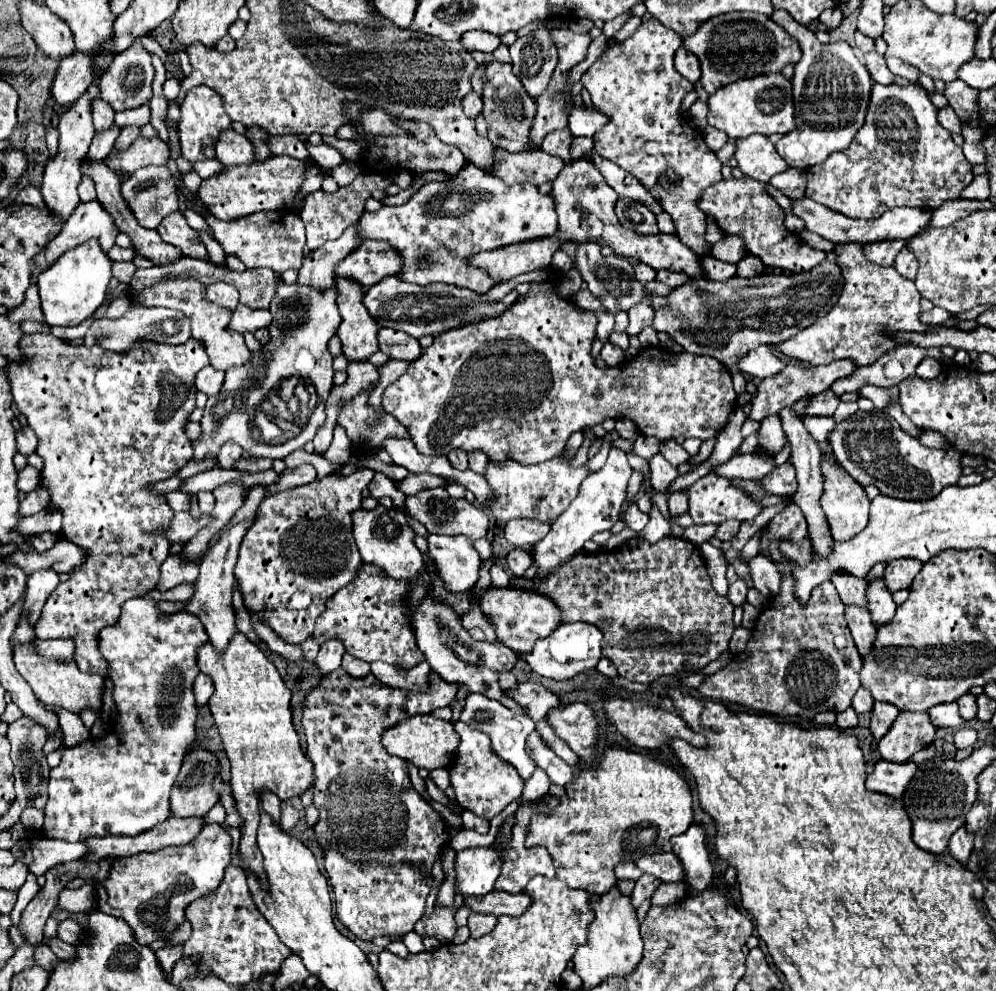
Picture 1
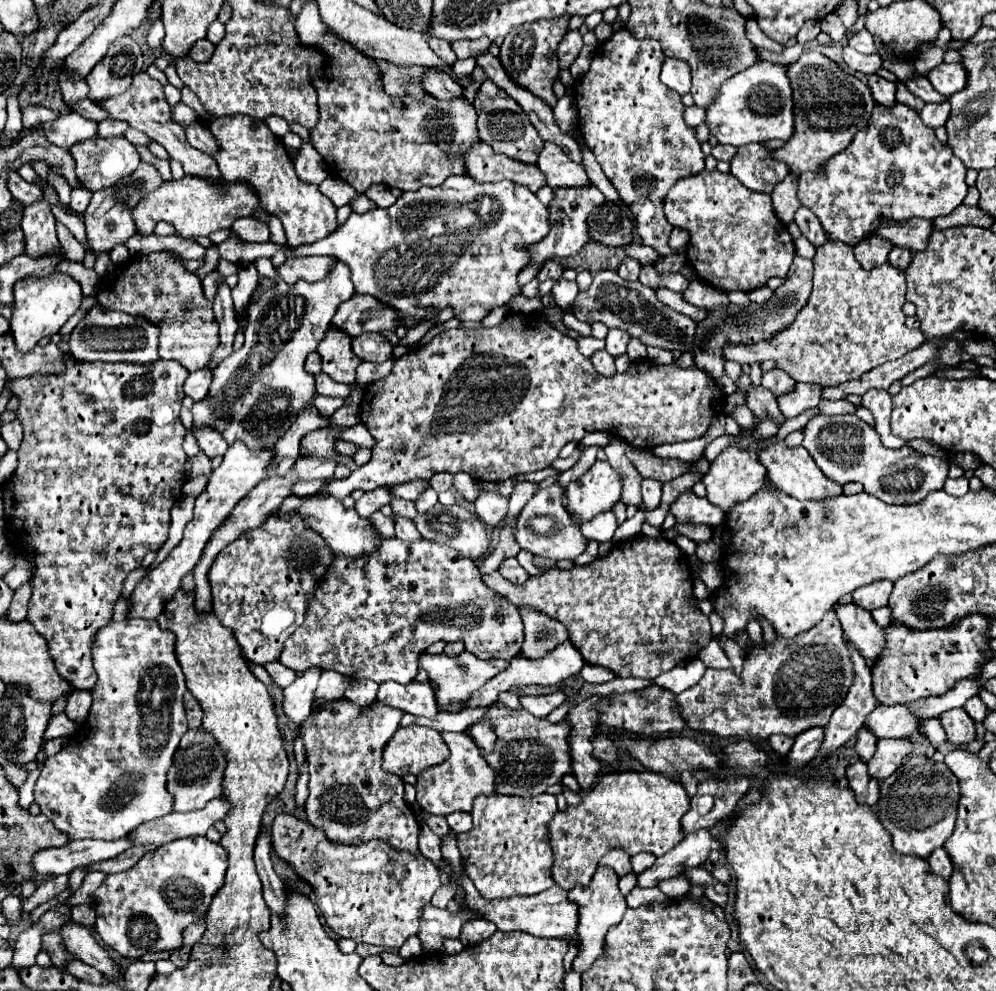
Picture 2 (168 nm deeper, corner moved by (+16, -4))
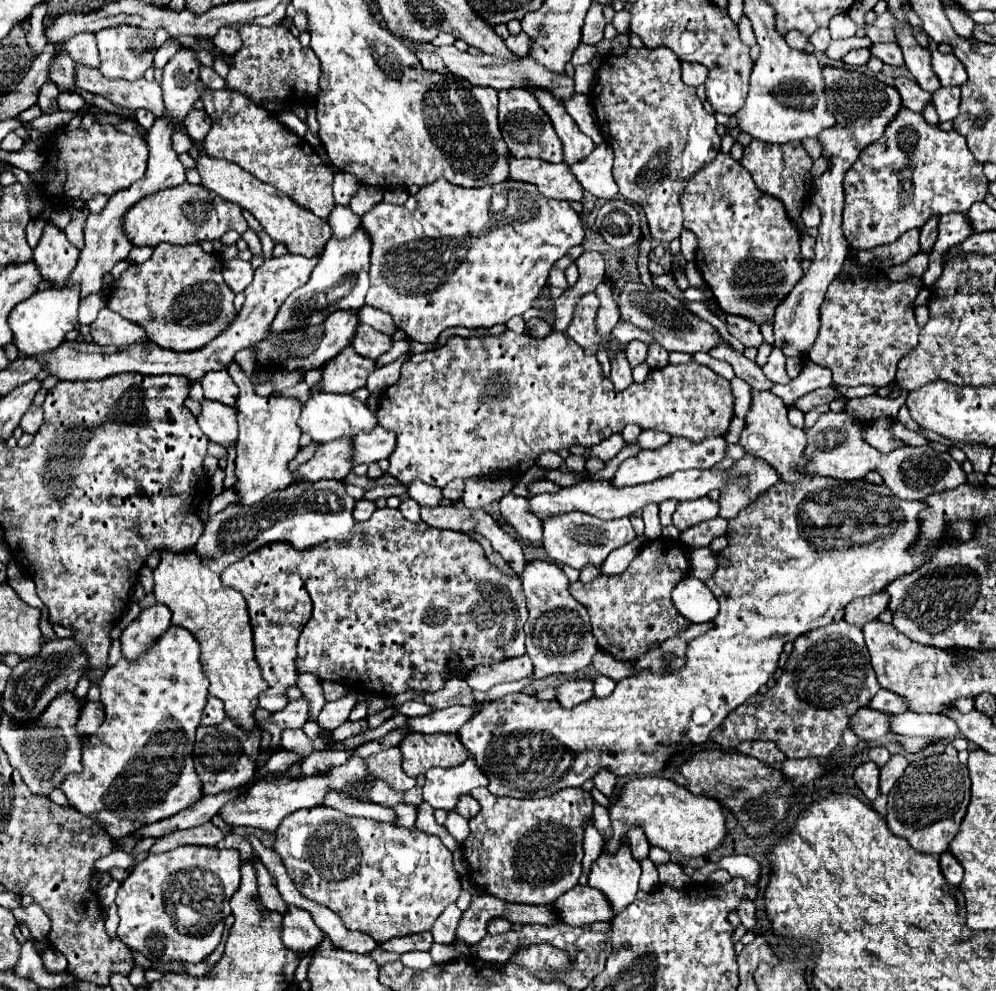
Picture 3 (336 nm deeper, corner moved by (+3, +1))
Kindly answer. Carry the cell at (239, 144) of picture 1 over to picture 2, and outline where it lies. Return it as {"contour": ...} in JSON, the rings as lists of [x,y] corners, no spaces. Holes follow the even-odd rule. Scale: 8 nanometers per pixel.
{"contour":[[[200,122],[198,124],[192,124],[192,126],[186,126],[184,132],[186,132],[186,140],[196,150],[206,152],[206,154],[214,154],[216,152],[216,148],[218,148],[216,146],[216,138],[212,138],[212,134],[208,132],[208,128],[202,126]]]}

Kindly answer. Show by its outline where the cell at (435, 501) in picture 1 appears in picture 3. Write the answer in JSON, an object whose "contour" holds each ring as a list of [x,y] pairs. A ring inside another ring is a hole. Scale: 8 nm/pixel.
{"contour":[[[501,531],[501,533],[493,533],[489,537],[489,543],[497,553],[501,553],[501,557],[513,567],[513,571],[517,575],[521,575],[523,565],[525,565],[525,555],[523,555],[523,549],[521,549],[519,541],[513,539],[509,533]]]}

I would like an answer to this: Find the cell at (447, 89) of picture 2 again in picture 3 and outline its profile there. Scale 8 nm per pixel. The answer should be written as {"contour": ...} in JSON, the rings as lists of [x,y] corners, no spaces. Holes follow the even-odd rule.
{"contour":[[[417,53],[421,65],[425,67],[425,71],[437,71],[437,73],[449,73],[449,69],[445,67],[445,63],[441,61],[441,57],[433,55],[433,53]]]}

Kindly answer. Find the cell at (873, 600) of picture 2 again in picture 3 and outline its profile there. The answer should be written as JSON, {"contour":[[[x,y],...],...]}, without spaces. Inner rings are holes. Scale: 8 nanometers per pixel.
{"contour":[[[877,591],[877,595],[867,595],[865,599],[853,599],[845,607],[845,621],[853,623],[857,627],[863,627],[867,621],[873,621],[883,613],[889,605],[889,593]]]}

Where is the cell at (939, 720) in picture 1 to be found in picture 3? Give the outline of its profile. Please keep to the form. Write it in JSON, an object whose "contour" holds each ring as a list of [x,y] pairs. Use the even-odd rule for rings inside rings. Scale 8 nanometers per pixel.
{"contour":[[[861,707],[861,711],[853,715],[853,727],[863,741],[877,743],[891,733],[891,715],[885,715],[885,711],[873,711],[871,707]]]}

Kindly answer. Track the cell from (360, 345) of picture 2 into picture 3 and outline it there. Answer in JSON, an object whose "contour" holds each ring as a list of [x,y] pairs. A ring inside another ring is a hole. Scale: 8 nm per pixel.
{"contour":[[[361,325],[357,329],[351,345],[359,355],[379,359],[383,353],[387,353],[391,349],[393,339],[389,335],[385,335],[385,333],[381,333],[381,331],[375,331],[369,325]]]}

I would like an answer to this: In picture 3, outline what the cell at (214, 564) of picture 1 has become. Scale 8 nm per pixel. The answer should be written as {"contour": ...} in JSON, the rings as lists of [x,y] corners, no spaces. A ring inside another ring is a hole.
{"contour":[[[351,437],[349,439],[337,439],[323,443],[315,457],[311,457],[307,463],[299,465],[299,469],[293,471],[293,485],[301,485],[303,481],[315,483],[319,479],[343,479],[351,471]]]}

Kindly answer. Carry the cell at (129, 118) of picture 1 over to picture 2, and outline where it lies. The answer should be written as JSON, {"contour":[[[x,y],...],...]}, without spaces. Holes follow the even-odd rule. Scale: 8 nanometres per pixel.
{"contour":[[[84,98],[84,100],[76,100],[76,104],[72,102],[70,106],[72,106],[72,108],[70,108],[72,112],[78,112],[80,116],[90,118],[90,120],[96,120],[96,122],[108,118],[108,112],[102,112],[102,108],[98,108],[98,104],[94,104],[94,102],[88,100],[88,98]]]}

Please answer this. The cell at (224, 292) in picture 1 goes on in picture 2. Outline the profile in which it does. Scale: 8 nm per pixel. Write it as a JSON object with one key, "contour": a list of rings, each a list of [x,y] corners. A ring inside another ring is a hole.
{"contour":[[[214,270],[214,272],[210,272],[204,280],[202,280],[202,284],[204,284],[204,296],[208,296],[208,300],[212,300],[214,296],[216,296],[216,292],[218,292],[218,280],[220,280],[222,276]]]}

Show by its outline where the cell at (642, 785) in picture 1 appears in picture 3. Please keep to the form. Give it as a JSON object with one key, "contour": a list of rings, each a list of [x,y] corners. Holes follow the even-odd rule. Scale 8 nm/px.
{"contour":[[[651,775],[637,777],[625,783],[617,799],[609,807],[609,817],[613,835],[603,839],[603,851],[607,851],[609,855],[613,855],[613,851],[621,847],[623,837],[633,827],[641,827],[651,845],[661,847],[671,855],[683,855],[683,857],[699,857],[711,853],[721,845],[727,833],[725,815],[717,799],[705,793],[695,795],[671,779]]]}

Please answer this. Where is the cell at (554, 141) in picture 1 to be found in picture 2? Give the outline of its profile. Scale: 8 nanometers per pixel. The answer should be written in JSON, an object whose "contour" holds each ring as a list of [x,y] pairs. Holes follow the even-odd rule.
{"contour":[[[552,142],[544,144],[538,168],[546,174],[550,188],[588,188],[592,184],[584,166],[572,162],[562,148]]]}

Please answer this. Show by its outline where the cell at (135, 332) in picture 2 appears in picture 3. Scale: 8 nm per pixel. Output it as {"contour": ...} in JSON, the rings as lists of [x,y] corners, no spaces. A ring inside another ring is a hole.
{"contour":[[[103,307],[97,319],[91,323],[91,337],[97,345],[113,347],[129,347],[129,343],[151,343],[151,339],[145,339],[145,331],[141,331],[137,323],[129,323],[129,319],[117,315],[109,307]]]}

